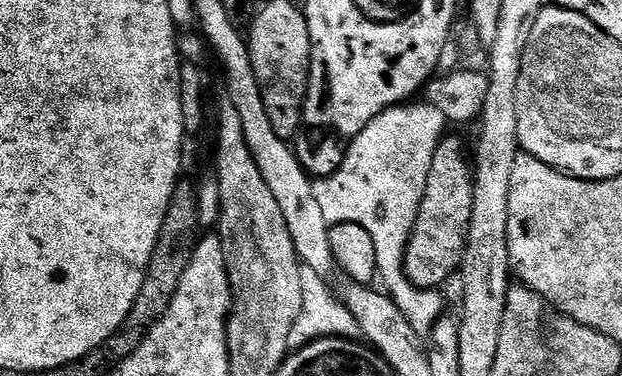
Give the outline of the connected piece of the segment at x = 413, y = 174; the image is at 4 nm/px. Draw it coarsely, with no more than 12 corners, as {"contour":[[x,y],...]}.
{"contour":[[384,110],[314,181],[330,226],[367,228],[379,278],[419,332],[446,313],[405,275],[447,120]]}

